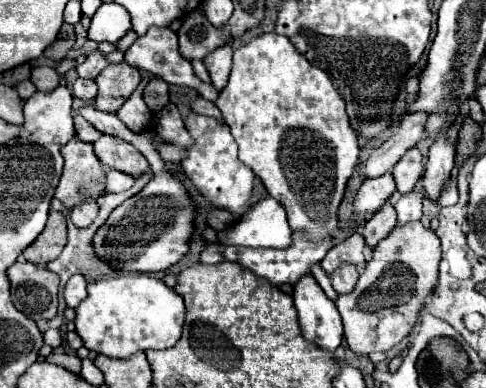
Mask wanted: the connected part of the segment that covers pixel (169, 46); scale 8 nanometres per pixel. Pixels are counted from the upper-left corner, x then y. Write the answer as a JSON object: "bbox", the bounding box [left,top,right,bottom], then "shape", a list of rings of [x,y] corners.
{"bbox":[123,27,219,101],"shape":[[[151,27],[143,37],[139,37],[131,49],[125,51],[125,57],[123,61],[135,69],[143,69],[143,71],[149,71],[153,73],[155,77],[163,79],[165,83],[171,83],[171,85],[185,85],[185,87],[191,87],[195,91],[199,91],[199,95],[203,99],[209,101],[215,101],[219,96],[219,93],[215,91],[213,85],[205,85],[201,83],[201,79],[193,73],[193,67],[191,67],[191,61],[187,61],[183,55],[179,52],[178,37],[169,27]]]}

